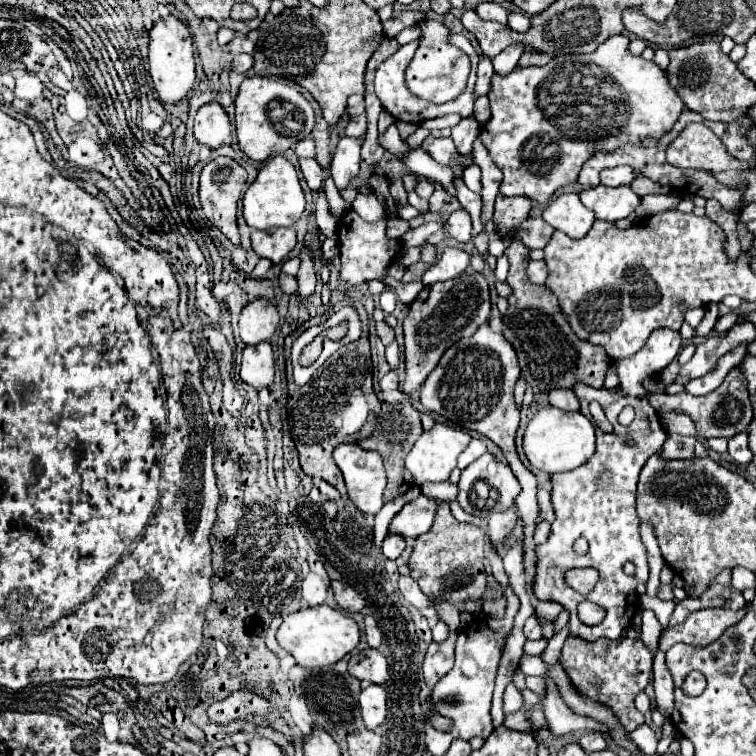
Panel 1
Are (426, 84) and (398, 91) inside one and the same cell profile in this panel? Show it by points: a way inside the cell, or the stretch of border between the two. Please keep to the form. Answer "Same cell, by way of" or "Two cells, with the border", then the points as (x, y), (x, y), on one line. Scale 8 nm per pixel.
Two cells, with the border (420, 46), (417, 47), (417, 52), (414, 54), (406, 70), (406, 85), (416, 96), (435, 103), (449, 102), (462, 94), (466, 84)

